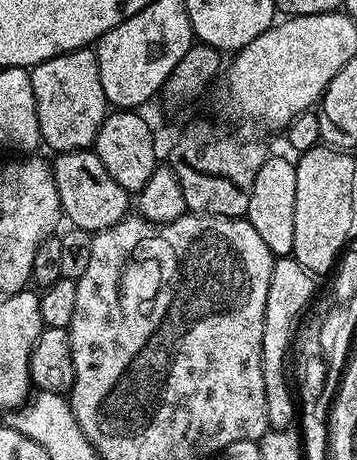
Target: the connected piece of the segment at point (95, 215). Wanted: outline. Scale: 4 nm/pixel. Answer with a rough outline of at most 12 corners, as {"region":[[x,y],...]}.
{"region":[[95,150],[51,160],[63,218],[95,233],[129,218],[130,192]]}

